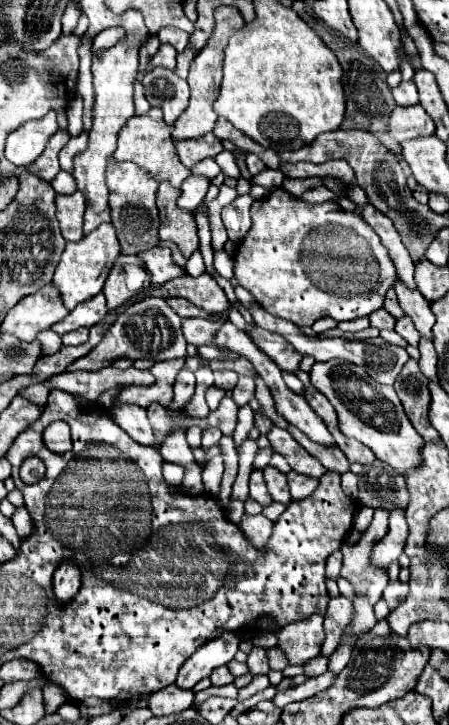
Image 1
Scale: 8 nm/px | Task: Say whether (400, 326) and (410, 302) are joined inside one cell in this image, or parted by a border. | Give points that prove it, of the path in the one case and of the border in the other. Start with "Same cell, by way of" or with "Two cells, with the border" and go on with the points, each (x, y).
Two cells, with the border (404, 315), (408, 315), (408, 318), (412, 319), (422, 338)

